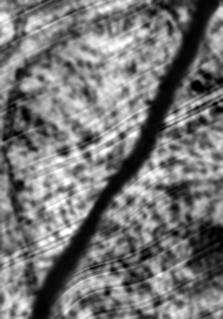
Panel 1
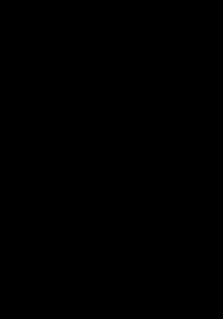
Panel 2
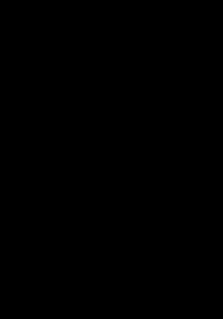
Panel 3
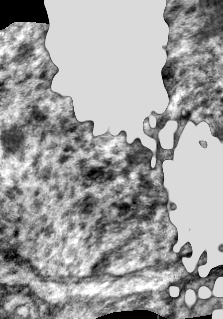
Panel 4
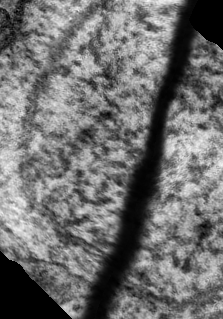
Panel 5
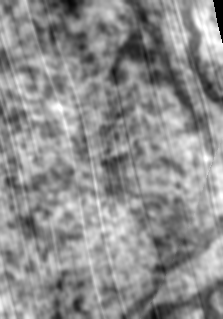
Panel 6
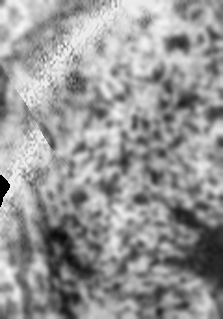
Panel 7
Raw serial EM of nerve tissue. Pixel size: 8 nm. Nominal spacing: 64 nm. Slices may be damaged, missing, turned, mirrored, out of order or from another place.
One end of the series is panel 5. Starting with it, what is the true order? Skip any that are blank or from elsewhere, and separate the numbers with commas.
5, 6, 7, 1, 4

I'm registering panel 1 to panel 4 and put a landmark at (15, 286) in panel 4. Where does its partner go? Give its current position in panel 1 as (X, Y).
(21, 32)

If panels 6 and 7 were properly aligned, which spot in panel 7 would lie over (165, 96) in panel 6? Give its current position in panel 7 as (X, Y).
(56, 217)

